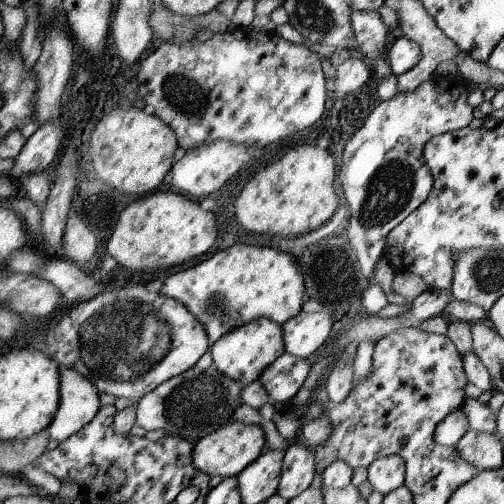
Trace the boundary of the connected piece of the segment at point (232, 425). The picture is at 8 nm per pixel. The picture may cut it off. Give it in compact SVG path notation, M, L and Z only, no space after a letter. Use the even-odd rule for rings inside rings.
M232 421L215 430L212 434L208 434L208 436L197 440L194 448L192 448L192 466L196 470L207 474L209 478L214 478L214 476L220 476L222 479L237 477L244 468L252 464L266 450L265 446L266 438L260 425L242 424L238 421Z

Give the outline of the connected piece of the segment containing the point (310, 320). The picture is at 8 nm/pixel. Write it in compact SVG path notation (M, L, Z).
M326 310L313 313L300 311L298 316L281 325L285 352L307 359L328 340L333 325L332 316Z

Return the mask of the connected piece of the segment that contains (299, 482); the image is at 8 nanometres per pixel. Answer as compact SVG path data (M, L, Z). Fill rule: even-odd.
M291 442L285 450L277 493L287 501L302 494L314 479L314 452L302 444Z

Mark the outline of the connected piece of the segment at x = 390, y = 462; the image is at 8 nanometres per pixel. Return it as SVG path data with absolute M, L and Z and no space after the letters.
M401 456L377 458L367 470L367 481L383 496L405 484L405 460Z

